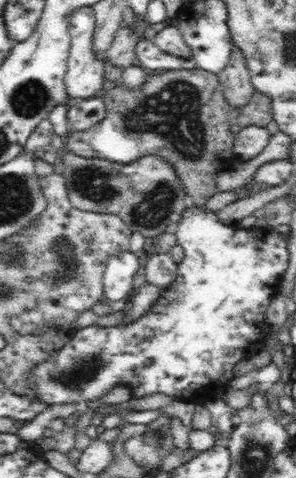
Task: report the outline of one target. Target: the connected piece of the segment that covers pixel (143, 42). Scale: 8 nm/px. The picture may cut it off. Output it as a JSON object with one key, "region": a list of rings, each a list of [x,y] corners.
{"region":[[[142,37],[137,40],[135,53],[137,62],[150,73],[178,69],[190,70],[196,68],[192,57],[186,60],[185,58],[172,56],[154,45],[153,40],[148,41],[148,39],[143,39]]]}

